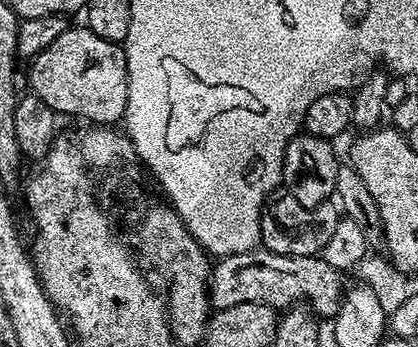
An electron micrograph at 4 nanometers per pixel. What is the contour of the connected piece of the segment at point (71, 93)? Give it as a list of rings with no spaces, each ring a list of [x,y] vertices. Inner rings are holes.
[[[67,27],[46,49],[36,53],[30,65],[32,93],[55,114],[87,117],[87,122],[113,126],[126,116],[128,71],[126,50],[121,44],[100,39],[87,27]]]

